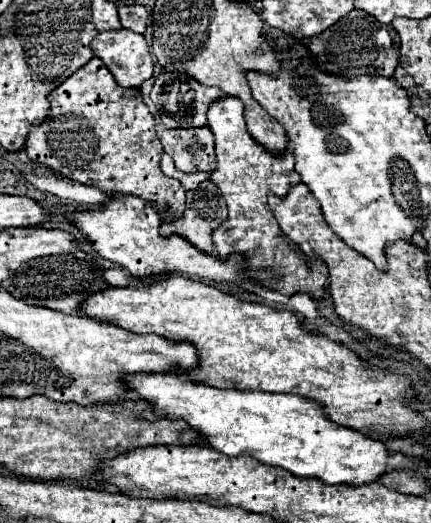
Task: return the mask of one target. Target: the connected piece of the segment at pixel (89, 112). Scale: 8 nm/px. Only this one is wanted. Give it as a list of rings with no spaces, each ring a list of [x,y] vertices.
[[[91,58],[83,68],[79,68],[63,84],[59,84],[53,90],[53,94],[47,96],[47,100],[49,100],[49,114],[45,122],[35,124],[29,130],[25,142],[27,156],[33,162],[49,166],[75,182],[97,186],[103,192],[129,194],[153,202],[161,210],[161,214],[165,212],[165,208],[173,208],[175,218],[183,214],[185,188],[181,186],[179,180],[165,176],[159,168],[163,148],[155,134],[155,118],[151,116],[149,108],[143,102],[143,94],[137,88],[121,88],[115,82],[113,74],[107,70],[107,66],[99,58]]]

